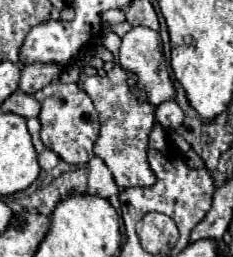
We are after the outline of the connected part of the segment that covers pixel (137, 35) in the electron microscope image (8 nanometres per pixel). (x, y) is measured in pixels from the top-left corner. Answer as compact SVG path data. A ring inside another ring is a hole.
M132 27L124 37L122 37L122 47L120 47L120 65L124 69L130 69L138 75L138 83L134 89L134 95L158 105L158 103L166 103L166 99L174 99L176 89L174 83L168 75L168 65L164 59L164 51L162 51L162 39L158 31L152 31L148 27Z

